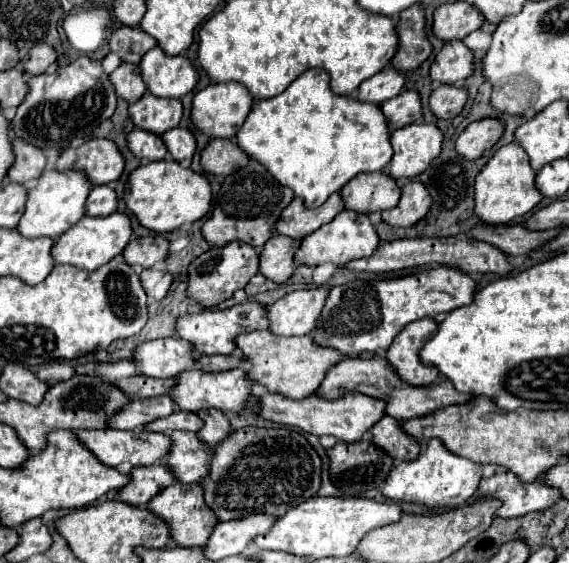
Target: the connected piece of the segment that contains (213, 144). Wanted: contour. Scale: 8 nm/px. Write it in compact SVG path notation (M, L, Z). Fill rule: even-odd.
M211 139L207 147L201 151L201 167L213 175L231 175L247 165L245 153L237 149L237 145L229 139Z

